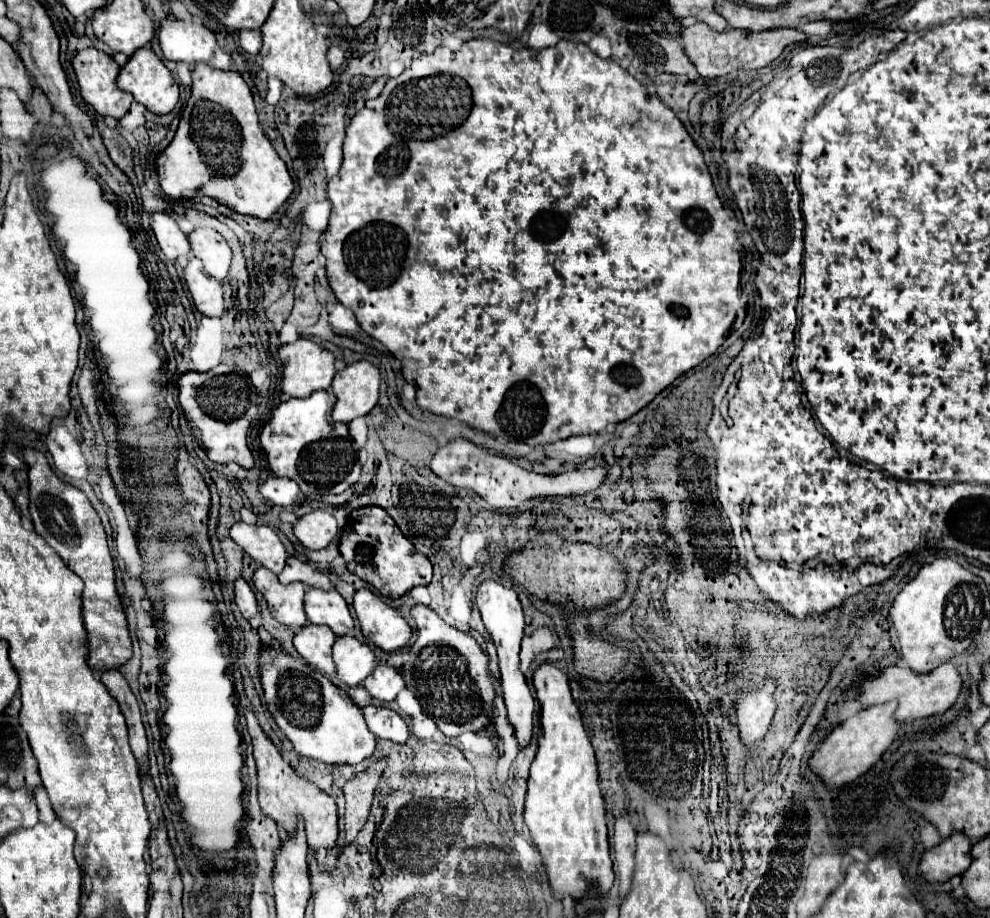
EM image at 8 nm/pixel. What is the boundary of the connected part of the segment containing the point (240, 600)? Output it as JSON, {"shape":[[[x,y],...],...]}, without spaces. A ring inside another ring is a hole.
{"shape":[[[237,578],[235,580],[235,604],[241,610],[241,614],[251,620],[253,616],[257,616],[257,602],[255,602],[255,594],[251,590],[251,586],[243,580]]]}

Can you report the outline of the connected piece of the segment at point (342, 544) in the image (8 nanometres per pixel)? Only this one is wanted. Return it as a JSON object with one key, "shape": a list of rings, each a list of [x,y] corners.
{"shape":[[[379,506],[357,508],[349,514],[349,520],[343,528],[343,536],[339,540],[339,552],[341,552],[349,572],[353,572],[361,580],[369,582],[371,586],[375,586],[379,590],[379,594],[385,596],[385,598],[401,598],[413,586],[425,586],[425,584],[431,582],[431,562],[429,562],[429,558],[415,550],[415,546],[401,534],[397,524],[393,522],[393,518]]]}

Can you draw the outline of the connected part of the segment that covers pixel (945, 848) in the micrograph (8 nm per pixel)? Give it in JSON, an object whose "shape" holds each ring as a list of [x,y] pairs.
{"shape":[[[953,832],[931,850],[925,850],[917,874],[927,882],[947,882],[955,874],[963,874],[971,864],[971,840],[963,832]]]}

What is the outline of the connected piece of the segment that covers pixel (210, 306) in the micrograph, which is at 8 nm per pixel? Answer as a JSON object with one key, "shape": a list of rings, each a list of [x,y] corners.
{"shape":[[[191,258],[185,268],[185,284],[195,308],[205,316],[223,316],[221,282],[209,276],[199,258]]]}

